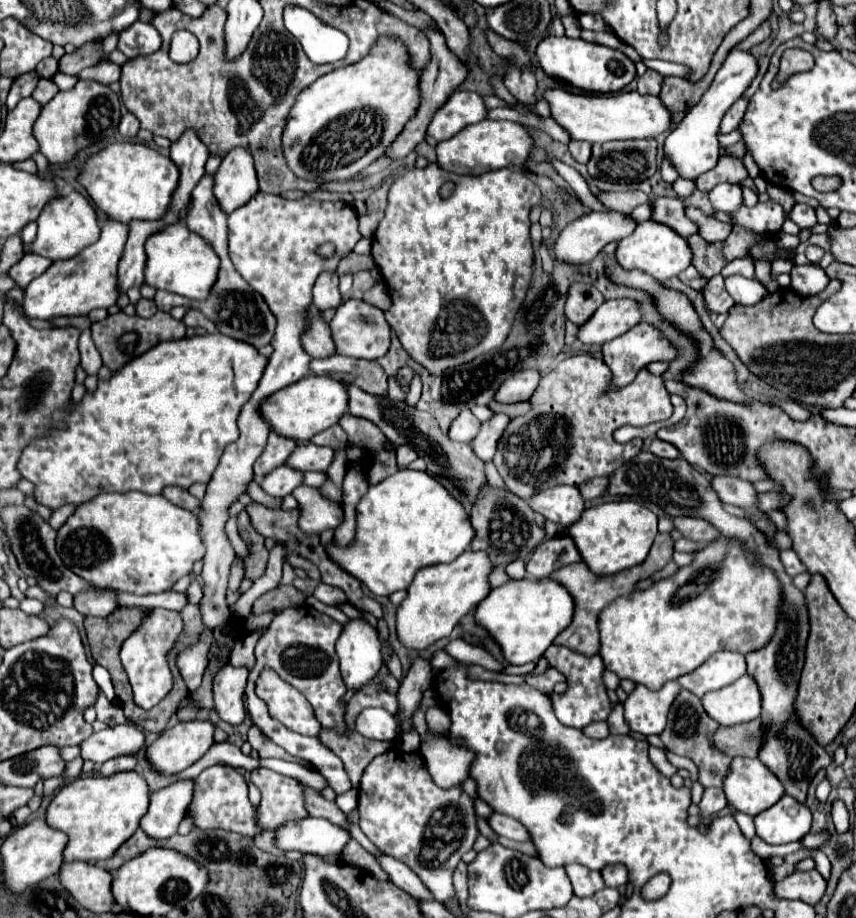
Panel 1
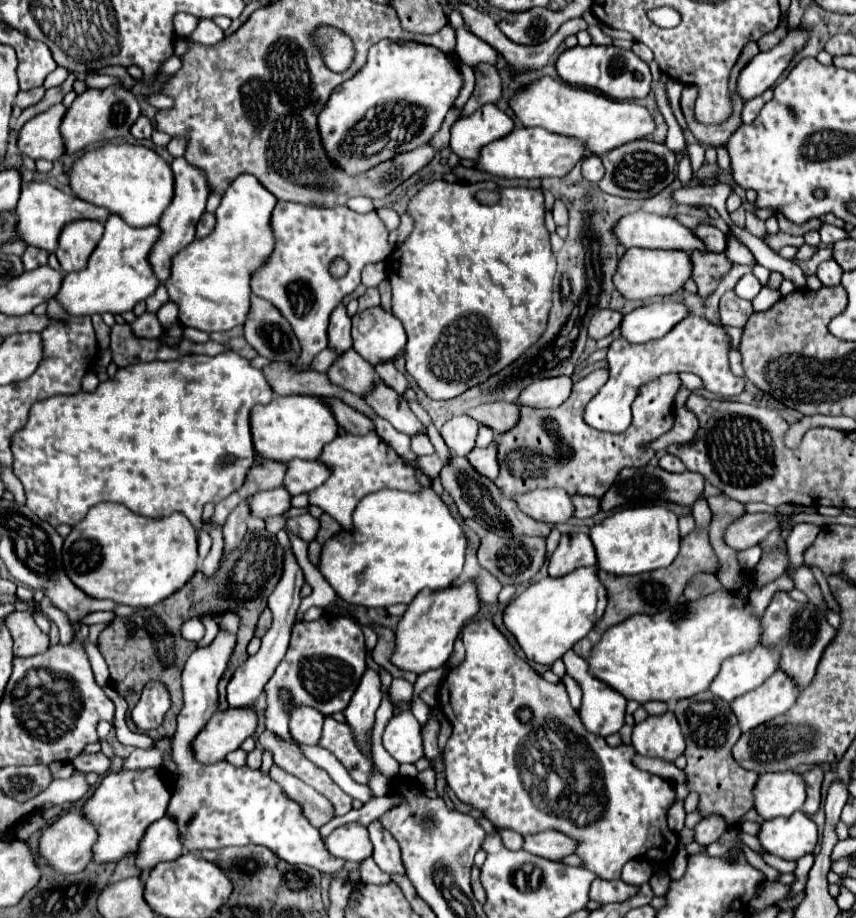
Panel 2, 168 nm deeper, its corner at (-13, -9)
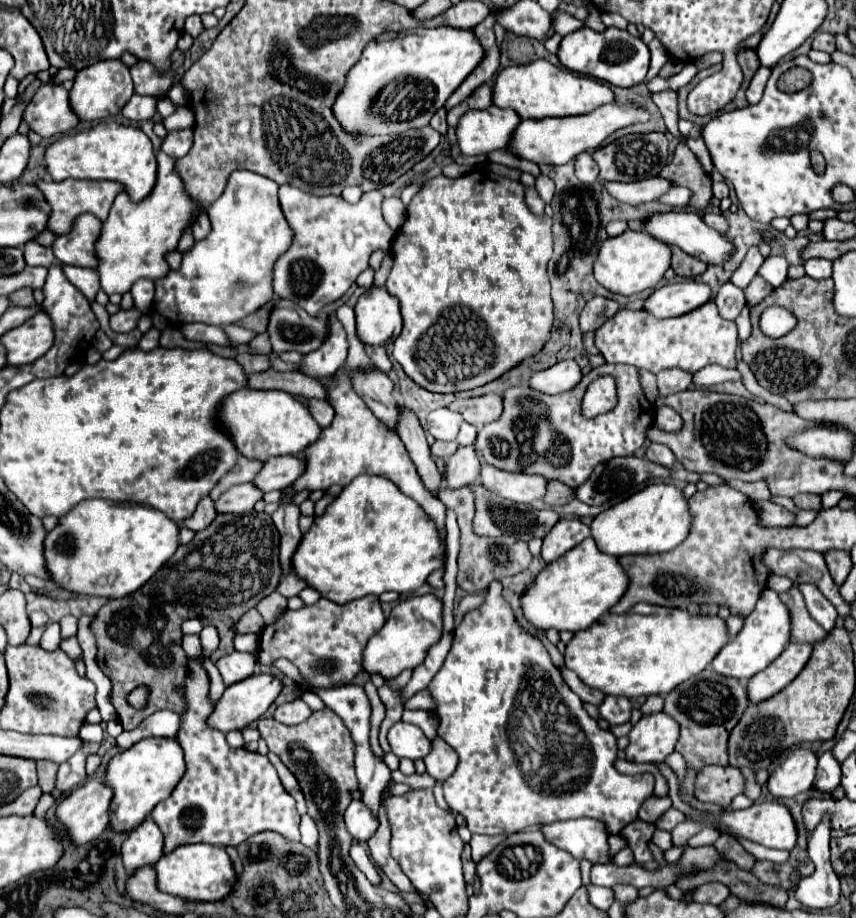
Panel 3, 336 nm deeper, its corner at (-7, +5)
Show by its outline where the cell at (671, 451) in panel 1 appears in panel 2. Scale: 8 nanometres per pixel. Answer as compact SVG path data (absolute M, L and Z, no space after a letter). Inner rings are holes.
M664 454L664 456L660 458L660 468L664 468L666 472L684 472L684 470L686 470L686 466L682 464L682 460L678 460L678 458L672 456L672 454Z

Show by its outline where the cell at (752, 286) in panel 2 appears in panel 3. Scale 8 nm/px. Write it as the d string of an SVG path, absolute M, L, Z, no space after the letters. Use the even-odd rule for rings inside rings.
M750 248L748 254L744 256L742 264L736 268L736 272L732 274L730 280L732 280L738 288L746 288L746 286L750 284L750 280L756 276L756 272L760 270L762 262L764 262L764 258L760 256L758 248Z

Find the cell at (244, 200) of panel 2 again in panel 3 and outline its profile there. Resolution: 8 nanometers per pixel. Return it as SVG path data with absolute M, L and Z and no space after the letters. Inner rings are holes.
M234 170L228 178L224 194L210 206L210 222L210 234L204 240L194 242L194 246L188 252L184 252L182 266L178 270L170 270L164 278L154 282L154 310L166 316L172 324L204 322L214 326L226 326L258 310L274 294L270 272L276 258L288 248L288 242L292 240L292 232L288 230L288 224L284 222L278 204L278 184L256 172Z

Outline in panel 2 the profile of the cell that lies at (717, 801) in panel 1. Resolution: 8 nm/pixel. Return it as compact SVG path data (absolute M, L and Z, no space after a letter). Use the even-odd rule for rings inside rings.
M710 816L694 828L694 840L702 846L708 846L708 844L716 842L724 832L726 832L726 822L718 816Z

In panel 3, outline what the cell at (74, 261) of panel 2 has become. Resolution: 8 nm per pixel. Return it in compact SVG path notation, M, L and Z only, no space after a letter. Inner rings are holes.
M92 214L78 216L72 224L72 230L54 240L52 244L54 256L60 262L72 266L84 266L84 268L96 266L94 242L100 234L100 226L102 222Z

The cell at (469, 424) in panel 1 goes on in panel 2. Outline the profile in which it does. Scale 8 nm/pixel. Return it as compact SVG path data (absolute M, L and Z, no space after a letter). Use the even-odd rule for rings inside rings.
M456 416L442 426L440 434L454 456L466 456L474 448L478 428L480 424L476 420L468 416Z

